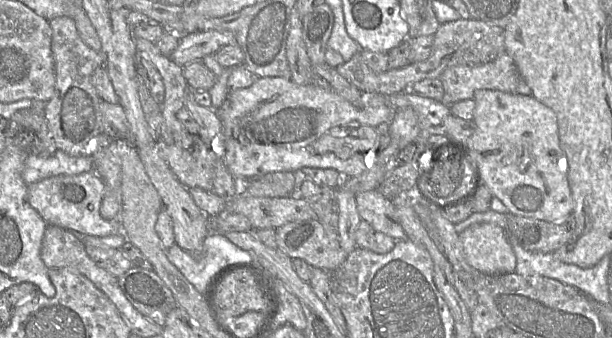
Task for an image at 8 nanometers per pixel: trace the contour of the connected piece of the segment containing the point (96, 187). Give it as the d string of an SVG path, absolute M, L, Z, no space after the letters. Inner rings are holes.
M95 171L76 175L57 175L28 185L28 202L47 224L59 226L84 236L105 237L122 232L118 219L105 219L100 214L100 207L106 191L104 181Z

